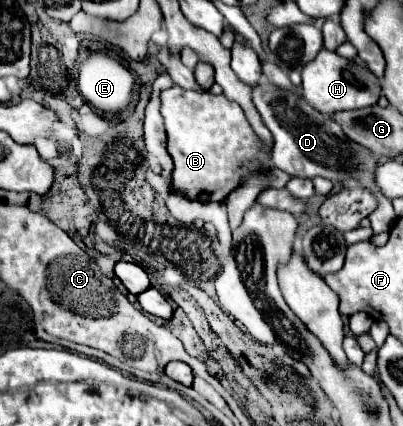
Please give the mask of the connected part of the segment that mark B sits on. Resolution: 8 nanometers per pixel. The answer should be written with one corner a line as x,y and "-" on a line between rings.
172,86
168,90
160,92
160,114
164,118
166,134
168,134
168,154
174,160
174,172
172,172
172,184
176,190
186,192
190,200
198,202
222,202
232,190
240,186
242,180
250,178
254,172
264,172
272,168
270,164
270,152
260,150
260,142
256,134
252,132
242,108
228,100
226,96
214,96
210,92
194,92
184,90
178,86

